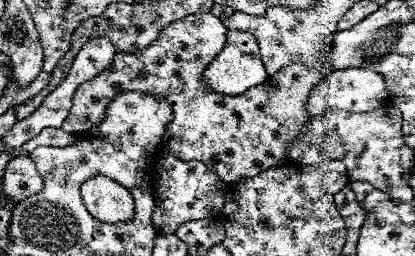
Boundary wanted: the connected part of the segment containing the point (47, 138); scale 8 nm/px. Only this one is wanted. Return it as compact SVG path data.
M44 128L36 138L28 140L22 146L22 152L30 154L38 146L66 146L70 138L72 138L72 134L68 134L68 132L60 130L60 128Z

